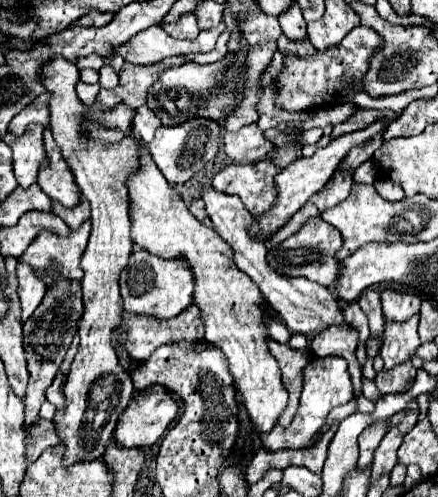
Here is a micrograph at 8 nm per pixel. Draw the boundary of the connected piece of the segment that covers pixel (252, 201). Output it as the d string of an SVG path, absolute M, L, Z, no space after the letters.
M269 159L253 165L229 165L213 177L211 187L227 195L237 195L245 209L257 217L275 201L273 177L277 173L277 167Z

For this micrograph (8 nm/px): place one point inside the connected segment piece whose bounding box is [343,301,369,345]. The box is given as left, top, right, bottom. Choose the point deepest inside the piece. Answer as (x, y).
(353, 314)

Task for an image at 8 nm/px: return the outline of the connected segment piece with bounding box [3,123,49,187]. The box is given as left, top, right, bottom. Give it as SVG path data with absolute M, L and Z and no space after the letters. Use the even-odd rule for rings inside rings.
M31 123L21 137L13 137L11 133L3 137L3 141L13 151L11 165L15 179L21 187L29 187L31 183L35 183L39 171L49 165L43 149L43 131L45 127L41 123Z

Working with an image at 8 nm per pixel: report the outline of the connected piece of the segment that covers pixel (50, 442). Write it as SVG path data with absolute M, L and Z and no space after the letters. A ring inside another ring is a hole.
M37 417L33 425L25 431L25 459L27 463L35 463L37 457L47 449L59 445L57 443L57 431L53 429L53 423L49 419Z

